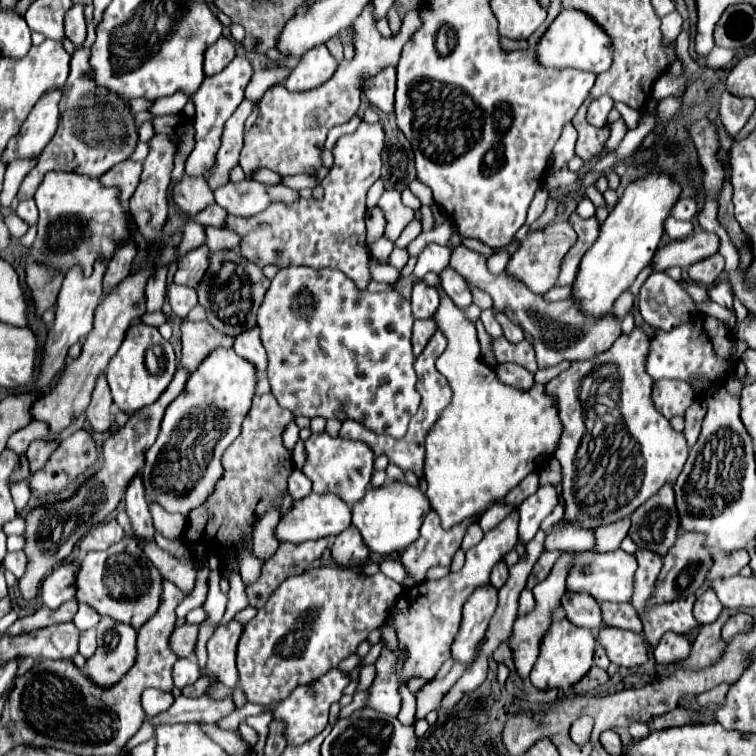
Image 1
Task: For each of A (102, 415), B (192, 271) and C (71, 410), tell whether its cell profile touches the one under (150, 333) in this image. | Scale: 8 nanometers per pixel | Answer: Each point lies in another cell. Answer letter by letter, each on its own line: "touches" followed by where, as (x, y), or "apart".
A: touches (109, 389)
B: apart
C: touches (121, 344)

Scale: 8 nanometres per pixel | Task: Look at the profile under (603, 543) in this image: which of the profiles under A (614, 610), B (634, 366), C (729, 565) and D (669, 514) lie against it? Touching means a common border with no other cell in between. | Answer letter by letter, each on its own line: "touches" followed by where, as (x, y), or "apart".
A: apart
B: touches (611, 523)
C: apart
D: touches (630, 525)

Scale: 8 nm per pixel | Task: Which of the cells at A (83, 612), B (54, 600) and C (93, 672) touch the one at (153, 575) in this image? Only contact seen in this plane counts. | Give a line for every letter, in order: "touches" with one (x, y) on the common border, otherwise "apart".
A: touches (91, 607)
B: touches (73, 581)
C: touches (120, 622)

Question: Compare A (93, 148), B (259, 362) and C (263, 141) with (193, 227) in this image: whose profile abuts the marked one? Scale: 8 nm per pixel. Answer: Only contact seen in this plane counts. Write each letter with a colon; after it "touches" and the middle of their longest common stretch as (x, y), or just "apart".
A: apart
B: apart
C: apart

